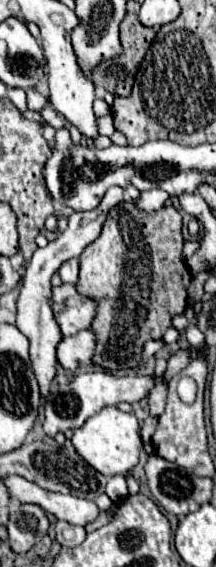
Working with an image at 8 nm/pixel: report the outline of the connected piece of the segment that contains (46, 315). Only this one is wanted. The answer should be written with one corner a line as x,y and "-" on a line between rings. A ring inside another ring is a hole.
111,187
95,209
91,209
87,213
73,213
69,217
67,229
61,231
59,239
51,241
45,249
37,249
33,253
33,259
29,261
27,269
25,269
23,287
21,287
21,295
19,295
19,301
17,301
17,327
29,339
29,343
31,343
29,353
31,353
31,363
33,363
35,377
37,377
39,387
41,387
41,401
43,403
45,403
45,397
49,393
49,385
51,385
51,381
55,377
55,363
57,363
57,359
55,359
55,347
57,347
57,343
61,339
61,331
59,331
59,325
53,319
51,301
49,301
49,295
51,295
51,275
67,259
79,257
81,251
99,237
103,221
107,219
107,213
115,205
119,205
119,201
123,201
123,187

